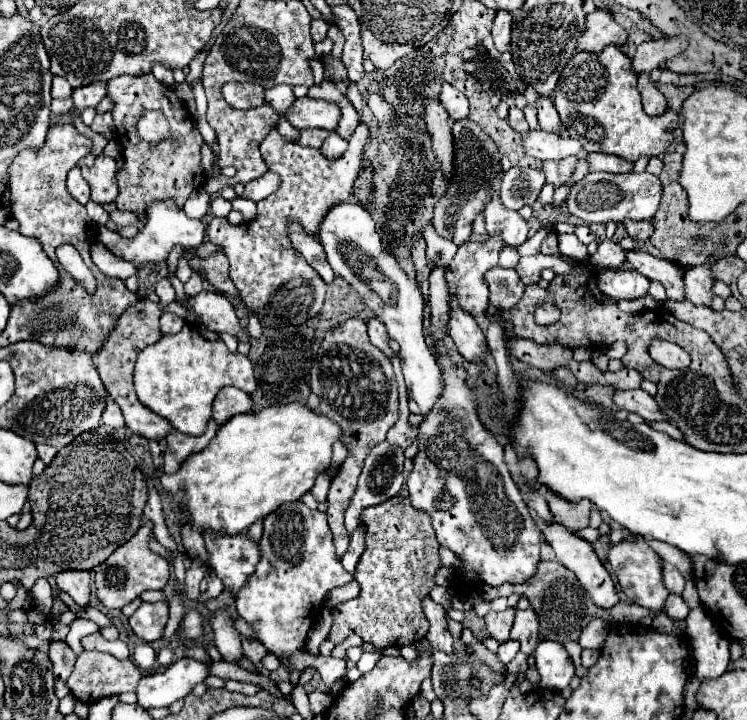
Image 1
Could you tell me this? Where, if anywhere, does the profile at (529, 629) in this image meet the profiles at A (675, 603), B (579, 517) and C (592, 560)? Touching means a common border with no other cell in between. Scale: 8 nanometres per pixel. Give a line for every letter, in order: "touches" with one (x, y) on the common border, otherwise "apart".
A: apart
B: apart
C: apart

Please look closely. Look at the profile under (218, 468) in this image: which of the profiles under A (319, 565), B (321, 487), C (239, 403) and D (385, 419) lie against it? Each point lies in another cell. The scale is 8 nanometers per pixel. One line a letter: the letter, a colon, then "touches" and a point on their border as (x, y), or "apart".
A: touches (279, 506)
B: touches (315, 480)
C: touches (235, 415)
D: touches (332, 421)

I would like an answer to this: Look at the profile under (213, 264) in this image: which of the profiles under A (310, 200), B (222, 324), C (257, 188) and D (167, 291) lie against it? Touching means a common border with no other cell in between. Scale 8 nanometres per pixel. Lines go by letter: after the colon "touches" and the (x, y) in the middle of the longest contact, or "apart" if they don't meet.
A: touches (229, 274)
B: touches (223, 294)
C: apart
D: apart

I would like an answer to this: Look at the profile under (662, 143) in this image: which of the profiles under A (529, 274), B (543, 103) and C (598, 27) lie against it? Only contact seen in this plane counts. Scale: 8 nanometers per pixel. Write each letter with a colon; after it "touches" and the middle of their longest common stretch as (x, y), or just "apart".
A: apart
B: touches (556, 108)
C: touches (602, 49)

